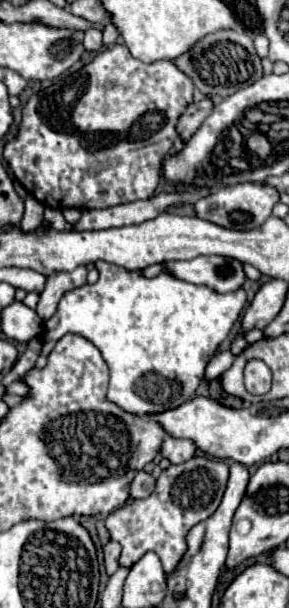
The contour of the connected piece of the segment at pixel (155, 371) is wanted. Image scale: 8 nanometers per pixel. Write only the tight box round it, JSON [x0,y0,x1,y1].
[38,261,246,415]

